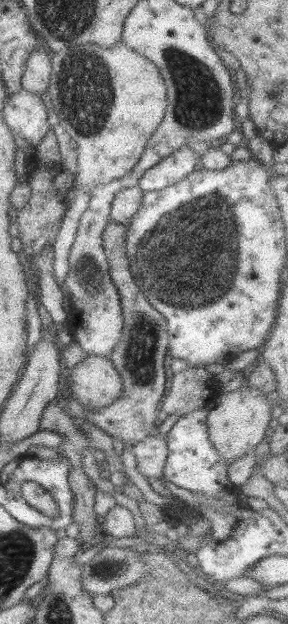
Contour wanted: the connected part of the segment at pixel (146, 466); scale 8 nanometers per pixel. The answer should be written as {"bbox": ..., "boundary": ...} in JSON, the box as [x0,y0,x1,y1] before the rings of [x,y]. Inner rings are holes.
{"bbox":[132,431,168,480],"boundary":[[[156,431],[133,445],[132,451],[136,457],[137,469],[146,479],[155,480],[163,475],[168,456],[166,445],[166,436]]]}

